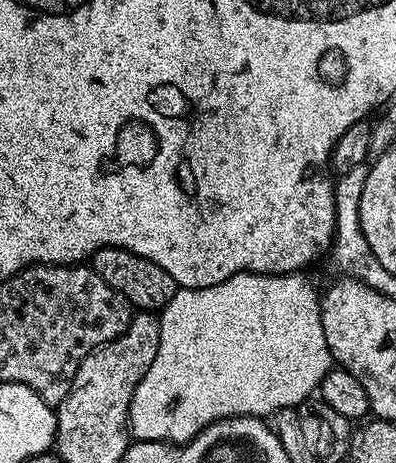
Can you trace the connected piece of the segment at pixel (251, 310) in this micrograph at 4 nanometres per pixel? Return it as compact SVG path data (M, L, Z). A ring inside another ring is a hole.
M241 272L241 273L240 273L240 274L236 274L236 275L235 275L235 276L233 276L233 277L232 277L232 278L228 278L228 279L227 279L227 280L226 280L226 281L225 281L225 282L224 282L224 283L222 283L222 284L217 284L217 285L216 285L216 286L208 286L208 287L207 287L207 288L183 288L183 289L181 289L181 290L178 290L178 291L177 291L177 292L176 292L176 293L175 293L175 295L174 295L174 296L173 296L173 297L172 297L172 298L171 298L171 300L170 300L170 301L169 301L169 302L168 302L168 303L167 303L167 304L166 304L166 306L165 306L165 308L163 308L163 309L162 309L162 310L161 310L161 312L160 312L160 346L159 346L159 347L158 347L158 349L157 349L157 350L156 350L156 358L155 358L155 359L154 359L154 361L153 361L153 362L152 362L152 366L148 366L148 374L144 374L144 378L143 378L143 379L142 379L142 381L141 381L141 382L140 382L140 386L136 386L136 394L132 394L132 402L131 402L131 403L130 403L130 434L131 434L131 437L133 437L133 439L134 439L134 440L147 440L147 441L148 441L148 442L164 442L164 443L165 443L165 444L177 444L177 445L179 445L179 444L187 444L187 442L189 442L189 441L190 441L190 439L192 439L192 437L194 437L194 436L195 436L195 435L196 435L196 434L200 434L200 433L201 433L201 432L203 432L203 430L204 430L204 429L205 429L205 428L206 428L206 427L208 427L208 426L209 426L209 425L210 425L210 424L214 424L214 423L215 423L215 422L217 422L217 420L224 420L224 419L226 419L226 417L227 417L227 416L257 416L257 417L259 417L259 418L270 418L270 417L273 417L273 415L274 415L274 413L275 413L275 412L279 412L279 411L280 411L280 409L282 409L282 408L292 408L292 407L295 407L295 406L302 406L302 403L304 403L304 402L305 402L305 400L306 400L306 399L308 399L308 398L309 398L309 396L310 396L310 395L312 395L312 394L313 394L313 392L314 392L314 395L315 395L315 392L316 392L316 389L317 389L317 388L318 388L318 387L319 387L319 385L321 385L321 383L322 383L322 380L323 380L323 379L324 379L324 378L325 378L325 377L326 377L326 376L327 376L327 375L328 375L328 373L330 373L330 370L331 370L331 367L332 367L332 357L331 357L331 355L330 355L330 351L329 351L329 350L328 350L328 342L327 342L327 341L326 341L326 339L325 339L325 338L324 338L324 326L323 326L323 325L322 325L322 305L321 305L321 303L320 303L320 296L319 296L319 293L318 293L318 292L317 292L317 291L316 291L316 292L315 292L315 293L314 293L314 288L313 288L313 286L312 286L312 285L310 285L310 284L309 284L309 282L308 282L308 281L306 281L306 280L305 280L305 278L304 278L304 277L305 277L305 275L302 275L302 274L287 274L287 275L284 275L284 276L265 276L265 275L264 275L264 274L260 274L260 273L259 273L259 272Z

